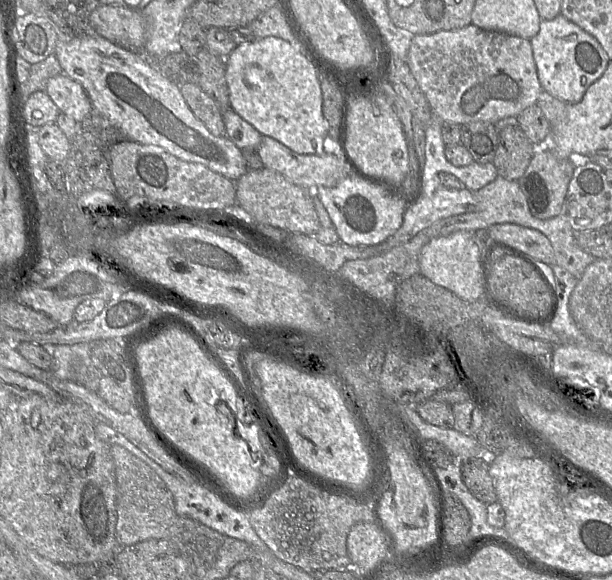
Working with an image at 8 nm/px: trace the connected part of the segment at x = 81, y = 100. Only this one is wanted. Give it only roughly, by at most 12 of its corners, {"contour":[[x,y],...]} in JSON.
{"contour":[[63,72],[45,92],[76,122],[92,112],[82,85]]}

